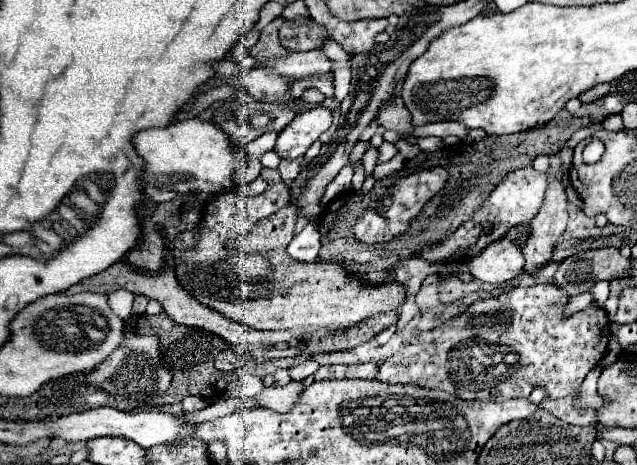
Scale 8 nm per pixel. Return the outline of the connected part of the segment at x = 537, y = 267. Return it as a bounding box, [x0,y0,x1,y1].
[522,174,568,276]

